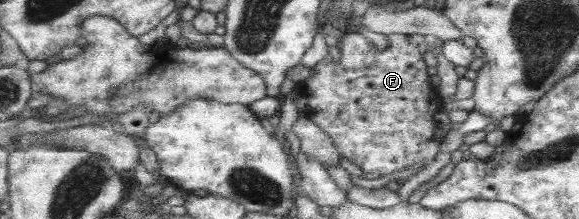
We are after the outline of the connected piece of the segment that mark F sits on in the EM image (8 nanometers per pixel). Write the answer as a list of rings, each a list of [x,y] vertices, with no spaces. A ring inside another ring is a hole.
[[[392,33],[387,36],[387,48],[380,52],[360,34],[344,36],[338,41],[338,61],[332,61],[330,55],[321,59],[311,68],[310,78],[300,83],[301,93],[306,98],[304,108],[307,117],[332,141],[337,153],[356,164],[362,172],[381,176],[420,162],[430,164],[439,152],[440,144],[432,136],[439,125],[432,116],[443,104],[435,88],[429,84],[427,66],[422,60],[422,54],[427,51],[424,37]]]

